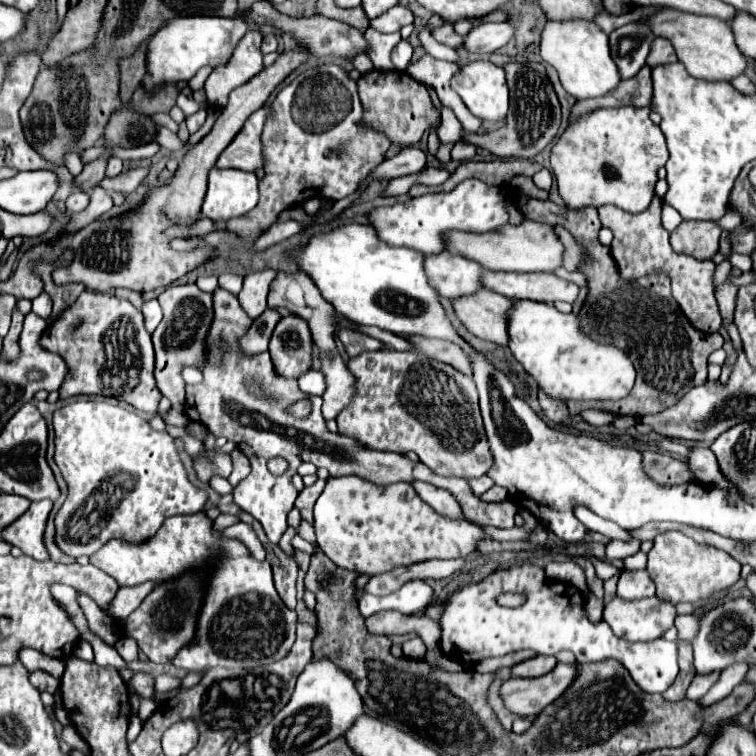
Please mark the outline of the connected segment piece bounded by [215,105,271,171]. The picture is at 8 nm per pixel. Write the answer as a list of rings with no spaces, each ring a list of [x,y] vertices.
[[[265,105],[259,111],[255,111],[247,119],[243,129],[235,135],[235,139],[229,143],[229,147],[219,155],[215,167],[217,169],[241,169],[241,171],[263,169],[265,155],[263,155],[261,133],[263,133],[263,127],[269,115],[271,115],[271,105]]]

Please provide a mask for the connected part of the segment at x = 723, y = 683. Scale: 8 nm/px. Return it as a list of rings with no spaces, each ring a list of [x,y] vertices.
[[[735,663],[731,667],[727,667],[723,671],[723,675],[719,677],[719,681],[713,685],[713,689],[709,689],[709,693],[701,699],[703,705],[713,705],[715,701],[721,701],[723,697],[727,697],[735,685],[743,683],[747,673],[747,665],[745,663]]]

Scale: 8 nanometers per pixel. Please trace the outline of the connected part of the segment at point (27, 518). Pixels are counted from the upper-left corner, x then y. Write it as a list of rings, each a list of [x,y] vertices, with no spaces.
[[[51,501],[31,503],[27,513],[23,517],[19,517],[19,521],[15,521],[15,525],[11,525],[11,529],[3,529],[3,533],[1,533],[3,539],[9,541],[11,545],[19,547],[25,555],[29,555],[37,561],[47,561],[49,553],[43,543],[43,535],[45,535],[45,525],[47,525],[47,517],[49,517],[51,509],[53,509]]]

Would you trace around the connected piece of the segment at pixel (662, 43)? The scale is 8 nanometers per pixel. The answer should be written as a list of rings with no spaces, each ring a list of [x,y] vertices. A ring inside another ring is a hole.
[[[657,37],[651,45],[647,65],[653,67],[653,65],[661,65],[661,63],[675,63],[675,61],[677,61],[677,53],[675,53],[673,43],[665,37]]]

